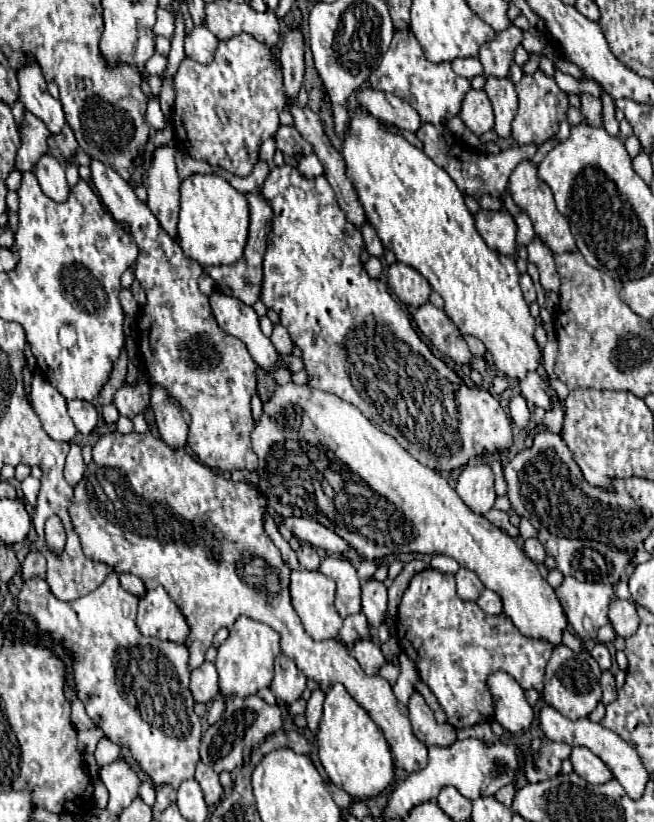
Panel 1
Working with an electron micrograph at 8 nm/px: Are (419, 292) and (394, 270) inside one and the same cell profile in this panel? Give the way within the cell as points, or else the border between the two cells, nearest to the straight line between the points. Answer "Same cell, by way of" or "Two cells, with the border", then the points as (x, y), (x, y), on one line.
Same cell, by way of (401, 291)

